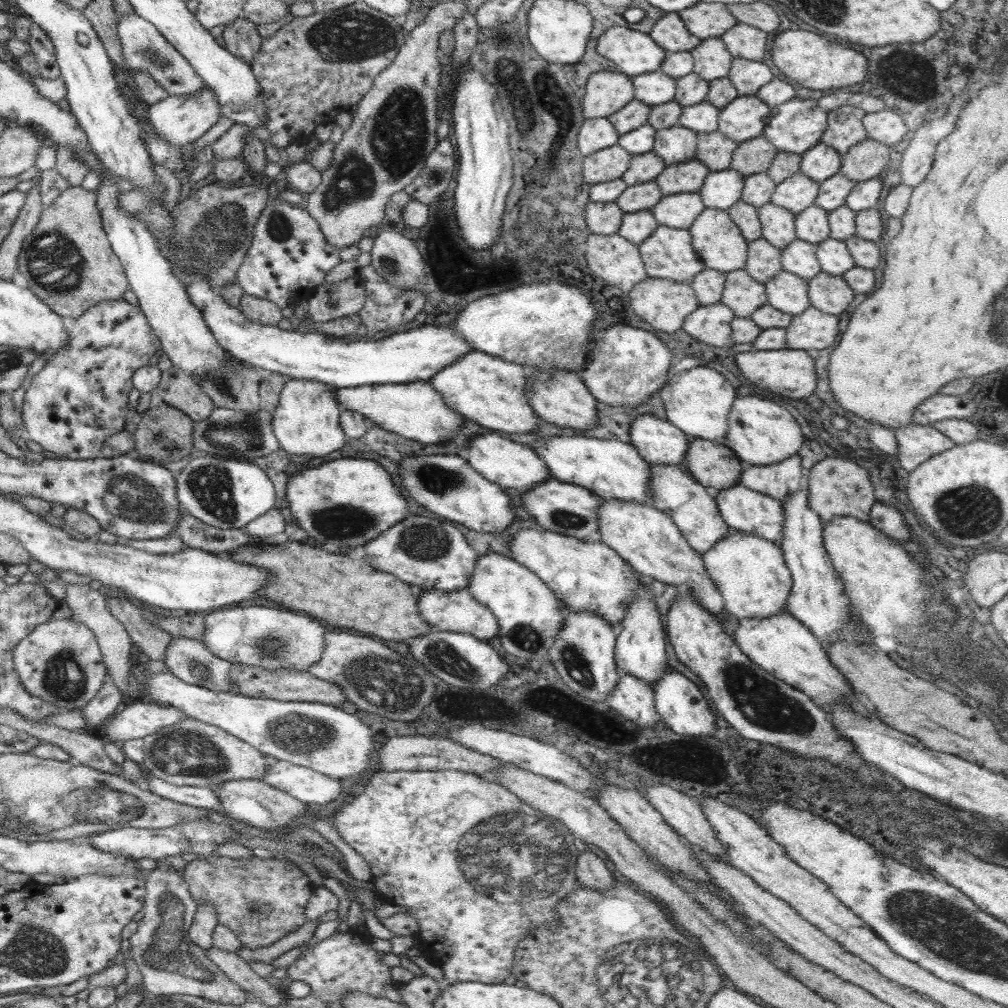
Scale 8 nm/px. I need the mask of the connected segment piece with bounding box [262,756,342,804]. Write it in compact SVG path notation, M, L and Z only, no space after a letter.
M266 756L266 760L268 771L262 777L263 782L303 803L331 803L342 795L342 785L338 779L274 757Z

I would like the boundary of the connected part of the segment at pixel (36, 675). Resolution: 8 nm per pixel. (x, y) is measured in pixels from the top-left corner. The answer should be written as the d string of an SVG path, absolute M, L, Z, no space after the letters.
M72 618L40 624L14 648L14 667L26 692L60 710L84 709L107 676L94 633Z

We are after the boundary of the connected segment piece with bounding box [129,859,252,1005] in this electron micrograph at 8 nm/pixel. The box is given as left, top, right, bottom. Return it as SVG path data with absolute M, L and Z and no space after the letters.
M156 859L156 862L158 866L144 878L144 917L138 922L136 932L129 937L131 954L142 973L146 992L166 997L190 994L232 1005L252 999L251 994L230 980L208 958L203 948L189 939L188 929L196 916L197 902L176 869L168 865L165 859Z

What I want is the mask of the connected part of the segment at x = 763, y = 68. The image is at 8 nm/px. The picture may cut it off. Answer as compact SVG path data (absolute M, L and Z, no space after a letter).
M733 58L728 78L742 96L752 96L774 77L770 68L762 61Z

